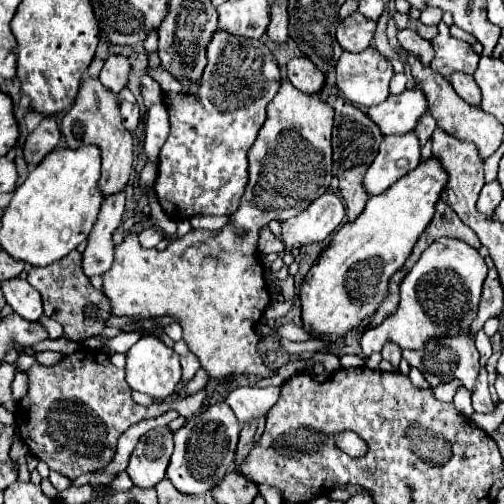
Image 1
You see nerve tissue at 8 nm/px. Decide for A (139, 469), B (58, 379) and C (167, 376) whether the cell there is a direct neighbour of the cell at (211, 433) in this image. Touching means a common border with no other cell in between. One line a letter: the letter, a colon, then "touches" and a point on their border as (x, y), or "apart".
A: touches (170, 455)
B: touches (196, 413)
C: apart

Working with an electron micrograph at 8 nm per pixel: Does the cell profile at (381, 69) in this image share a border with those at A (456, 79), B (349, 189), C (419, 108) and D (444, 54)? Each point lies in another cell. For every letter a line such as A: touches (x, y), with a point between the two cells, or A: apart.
A: apart
B: touches (347, 99)
C: touches (379, 103)
D: apart

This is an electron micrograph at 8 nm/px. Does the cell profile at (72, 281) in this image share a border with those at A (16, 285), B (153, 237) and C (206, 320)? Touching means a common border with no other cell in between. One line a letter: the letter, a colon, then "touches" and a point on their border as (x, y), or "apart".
A: touches (39, 293)
B: apart
C: touches (108, 300)

